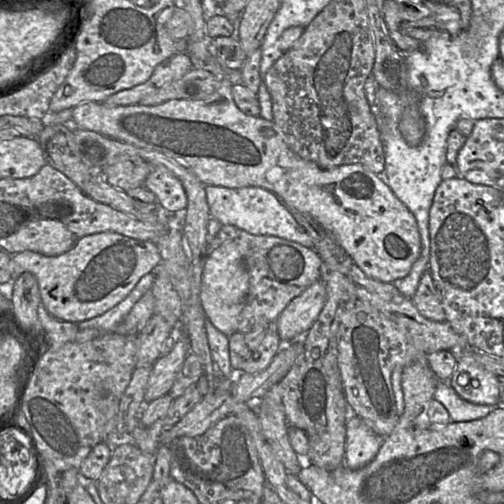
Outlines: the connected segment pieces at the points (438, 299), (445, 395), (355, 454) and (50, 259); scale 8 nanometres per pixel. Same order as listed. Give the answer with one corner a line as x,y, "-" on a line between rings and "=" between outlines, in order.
429,272
423,274
411,300
425,318
435,322
445,322
442,296
=
447,382
438,383
433,399
439,401
447,409
453,422
481,419
493,410
503,407
500,401
494,405
479,405
468,402
462,399
=
352,414
346,422
344,465
350,469
366,466
378,453
382,439
364,420
=
101,232
82,237
75,246
58,256
46,256
34,251
23,251
11,256
12,281
24,272
32,273
38,282
41,302
57,320
79,323
107,312
134,289
140,279
152,273
162,263
160,249
155,242
140,241
115,232

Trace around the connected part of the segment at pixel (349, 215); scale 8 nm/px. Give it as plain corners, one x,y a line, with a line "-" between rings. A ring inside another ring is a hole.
218,78
217,90
200,100
172,99
157,105
107,106
87,101
72,108
71,125
100,133
132,146
158,151
189,169
205,186
228,188
261,187
274,193
288,208
309,217
328,231
368,277
394,283
407,276
422,251
418,225
413,213
394,194
386,180
361,164
323,169
293,153
273,121
248,116
235,104
232,78

